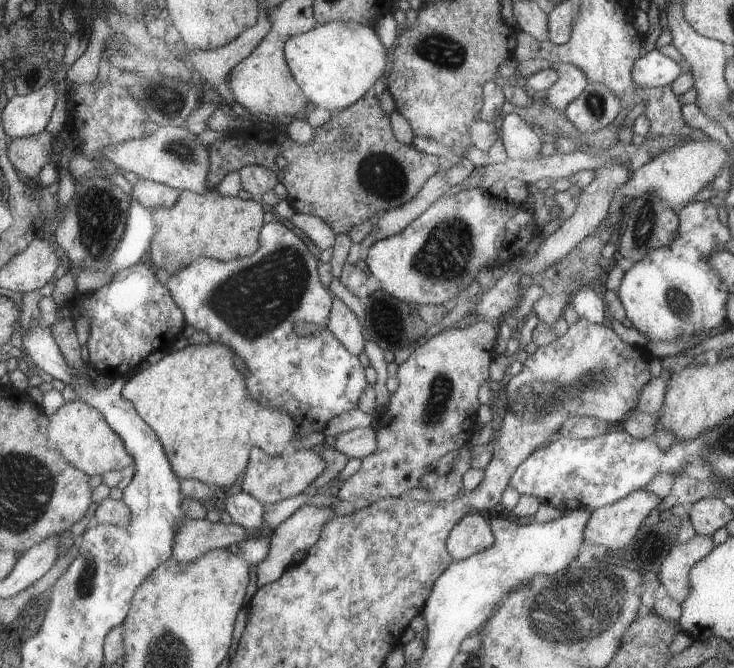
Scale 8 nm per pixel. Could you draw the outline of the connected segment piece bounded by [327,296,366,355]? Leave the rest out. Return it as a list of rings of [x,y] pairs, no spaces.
[[[333,297],[332,312],[328,314],[327,330],[336,335],[336,339],[342,342],[342,345],[351,354],[360,354],[364,352],[364,341],[366,339],[363,333],[361,321],[351,312],[342,300]]]

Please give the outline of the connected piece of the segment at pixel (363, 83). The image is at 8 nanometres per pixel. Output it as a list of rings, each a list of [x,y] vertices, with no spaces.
[[[331,21],[288,38],[284,58],[297,86],[308,98],[309,108],[340,111],[363,97],[367,88],[381,79],[385,68],[385,47],[374,30],[367,26]]]

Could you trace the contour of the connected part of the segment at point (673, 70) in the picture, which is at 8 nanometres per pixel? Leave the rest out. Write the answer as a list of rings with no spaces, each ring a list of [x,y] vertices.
[[[659,49],[649,50],[641,55],[641,58],[637,58],[636,64],[633,65],[633,82],[647,89],[671,85],[683,70],[679,65],[675,64],[674,60],[669,60],[667,56],[663,56]]]

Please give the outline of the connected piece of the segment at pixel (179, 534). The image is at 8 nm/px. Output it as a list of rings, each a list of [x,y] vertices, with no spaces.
[[[183,518],[173,526],[171,557],[179,562],[189,562],[213,549],[241,544],[247,539],[260,539],[271,534],[269,525],[262,520],[256,531],[250,531],[237,523],[223,524],[205,519]]]

